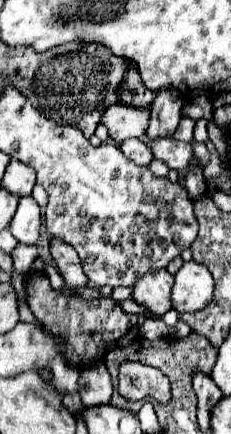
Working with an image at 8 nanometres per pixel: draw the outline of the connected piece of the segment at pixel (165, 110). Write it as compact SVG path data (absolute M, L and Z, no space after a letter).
M174 88L158 90L156 100L150 106L152 118L150 118L150 128L146 132L148 138L156 140L160 136L172 136L182 118L182 106L184 106L184 100Z

